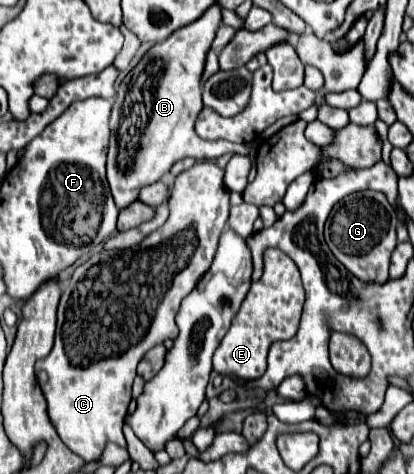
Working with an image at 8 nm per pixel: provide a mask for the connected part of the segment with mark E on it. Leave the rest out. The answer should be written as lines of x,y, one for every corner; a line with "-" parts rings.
268,249
264,275
256,283
252,283
238,315
232,321
230,331
222,339
218,351
214,353
214,371
228,377
232,375
240,381
261,377
266,371
268,347
274,341
292,339
298,333
302,305
304,305
304,289
302,289
298,267
282,251

